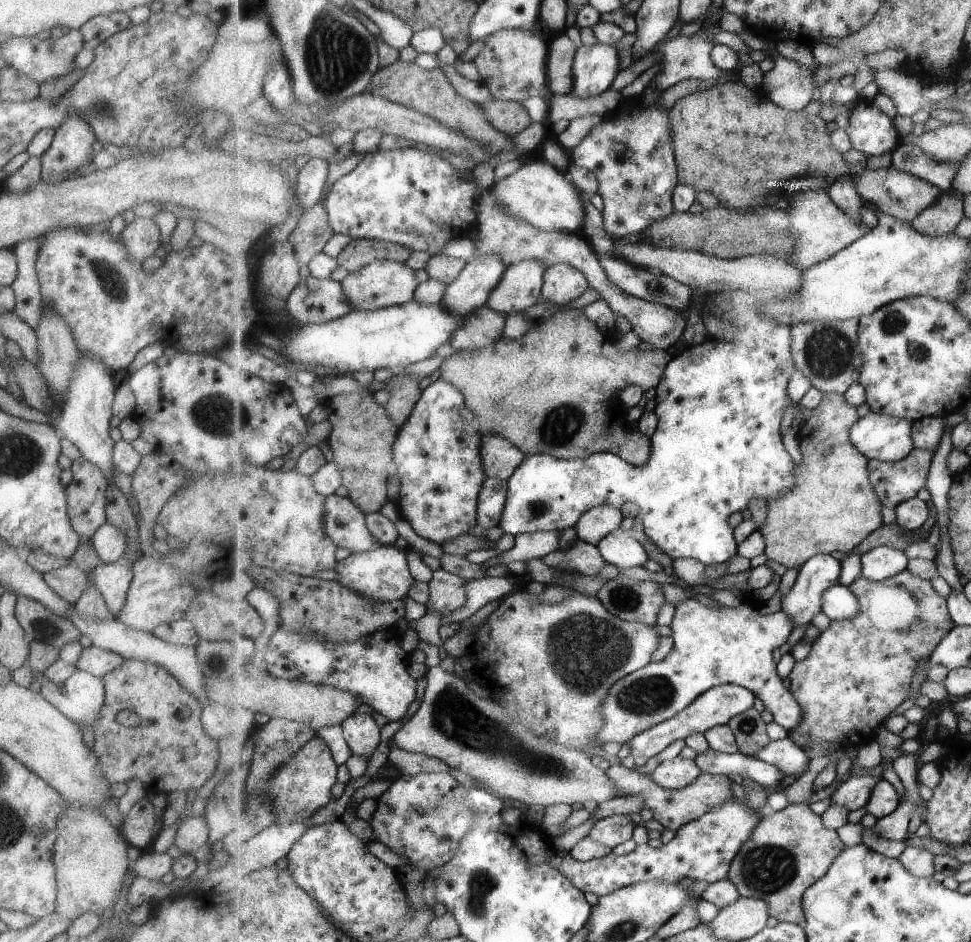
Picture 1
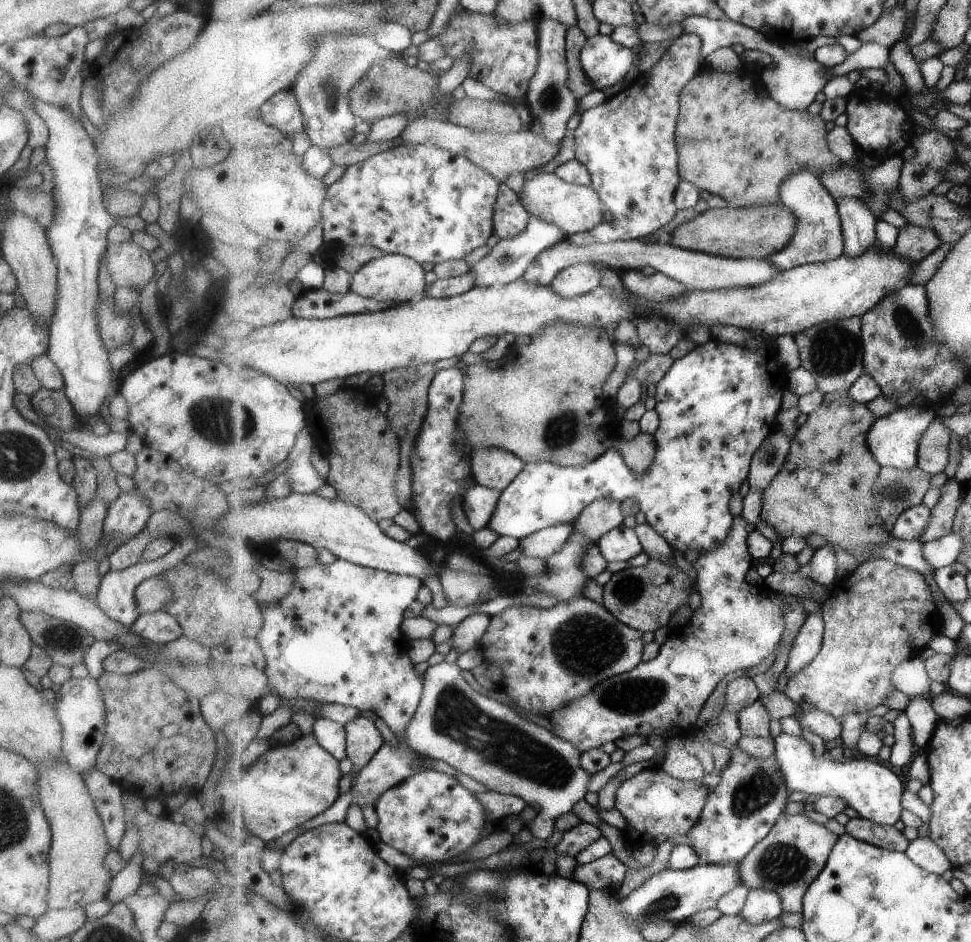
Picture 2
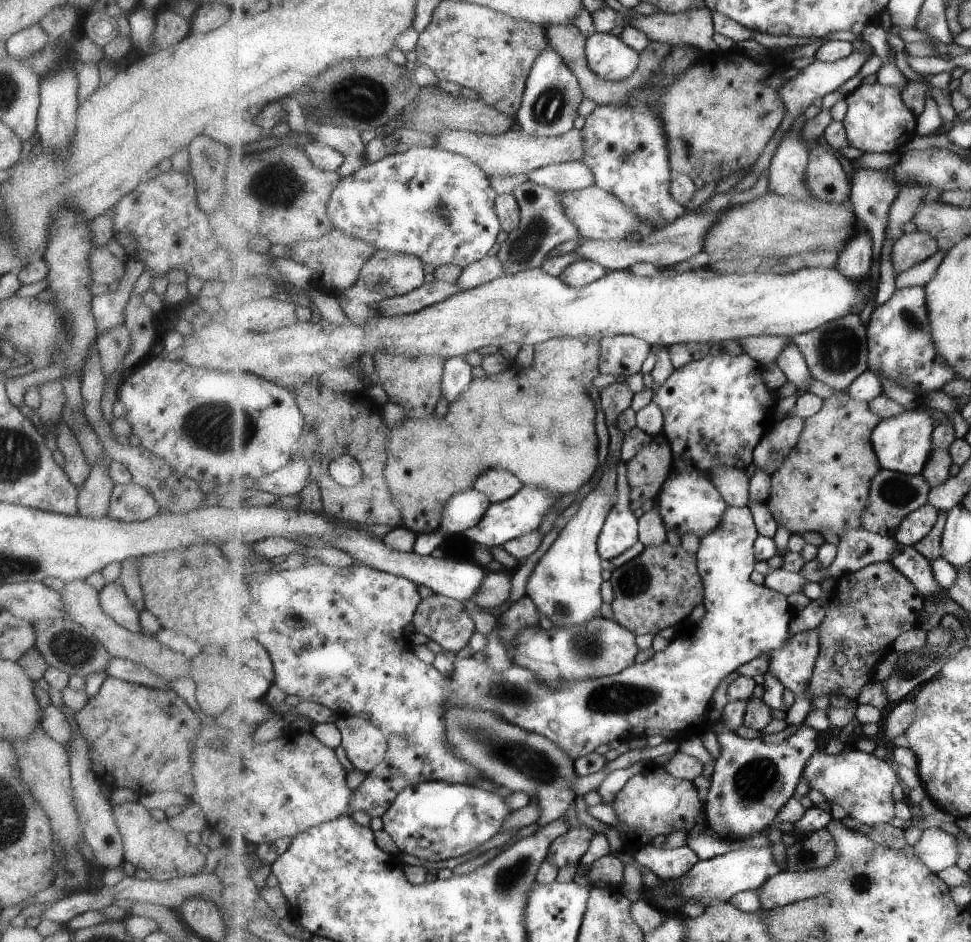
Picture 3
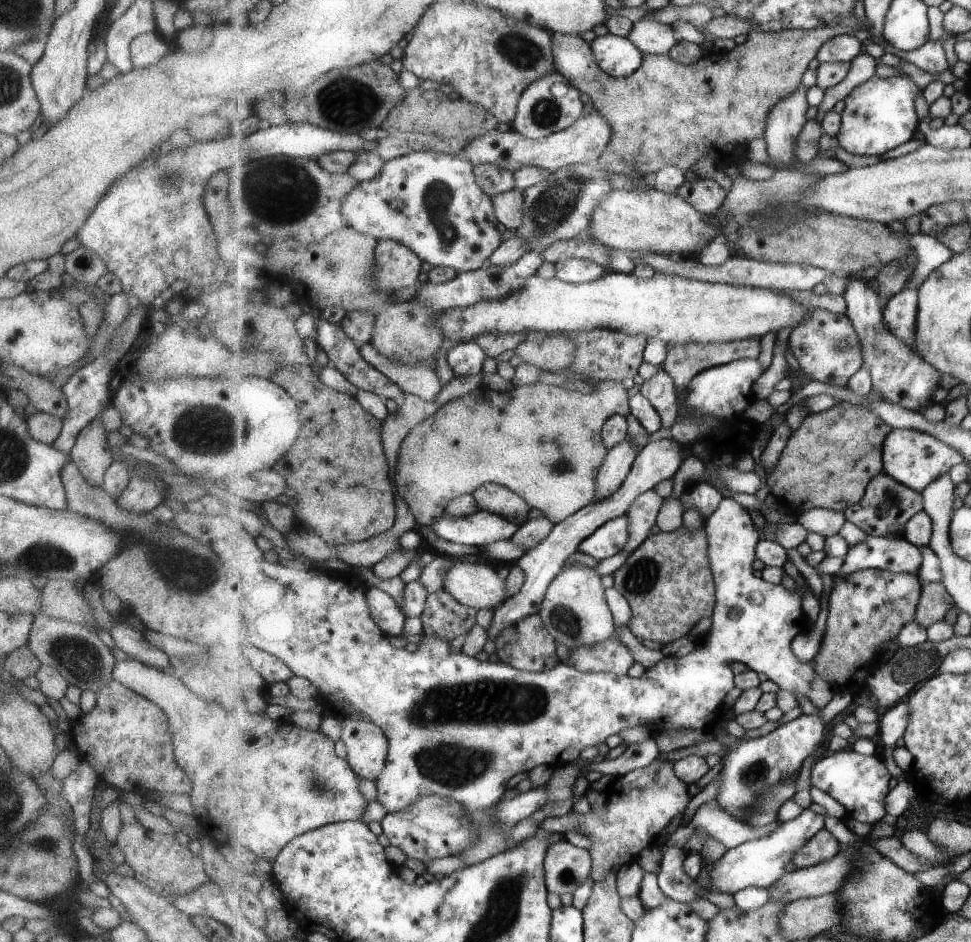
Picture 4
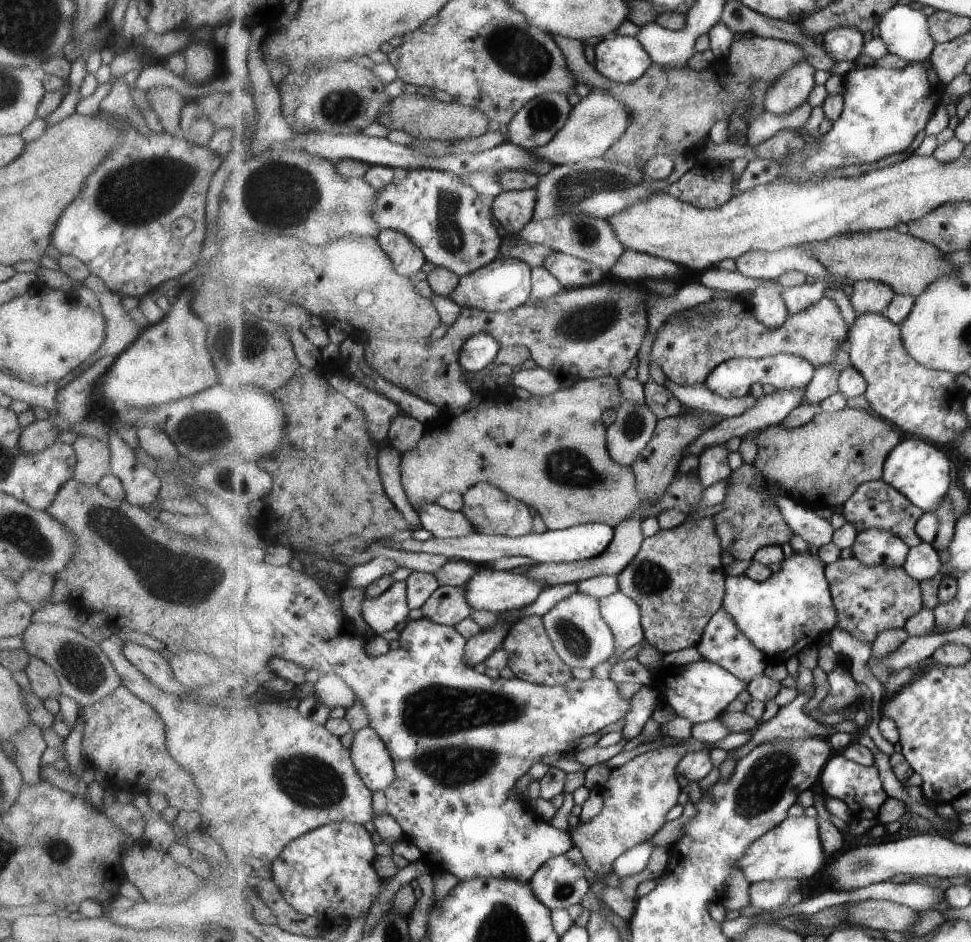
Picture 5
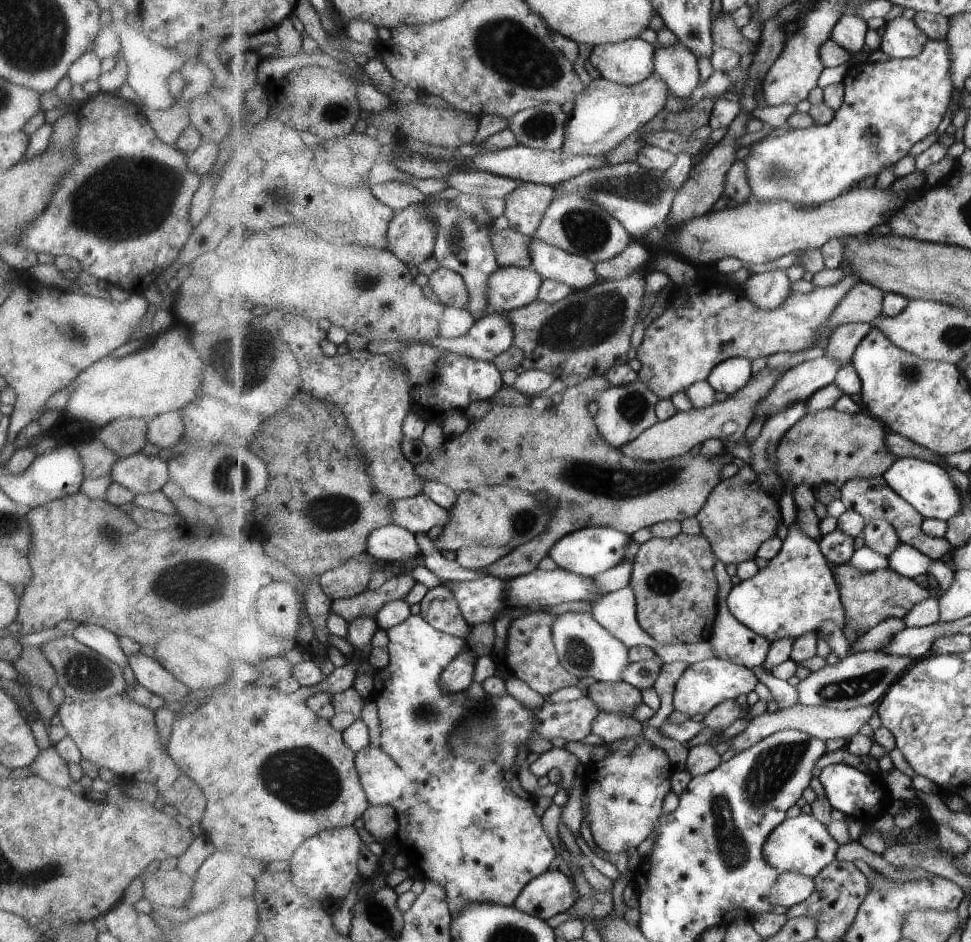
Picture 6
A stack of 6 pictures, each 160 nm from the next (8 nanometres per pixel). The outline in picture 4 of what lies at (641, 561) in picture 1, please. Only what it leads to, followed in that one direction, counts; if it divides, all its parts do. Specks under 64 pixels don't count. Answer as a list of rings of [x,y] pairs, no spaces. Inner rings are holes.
[[[626,513],[595,530],[579,544],[577,551],[601,561],[621,553],[628,541],[629,516]]]

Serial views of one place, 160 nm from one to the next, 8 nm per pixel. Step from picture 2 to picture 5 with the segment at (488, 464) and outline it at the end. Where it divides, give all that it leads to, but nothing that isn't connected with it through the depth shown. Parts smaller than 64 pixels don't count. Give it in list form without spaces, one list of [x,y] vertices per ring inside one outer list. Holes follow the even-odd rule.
[[[480,482],[463,495],[465,506],[462,508],[466,517],[476,526],[476,532],[490,535],[522,537],[533,530],[533,514],[527,503],[507,494],[495,485]]]

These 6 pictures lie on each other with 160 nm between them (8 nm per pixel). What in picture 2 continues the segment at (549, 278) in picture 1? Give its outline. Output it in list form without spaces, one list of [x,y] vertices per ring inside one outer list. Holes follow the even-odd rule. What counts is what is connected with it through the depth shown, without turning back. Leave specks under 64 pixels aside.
[[[596,264],[571,265],[559,272],[550,286],[564,299],[575,299],[589,294],[600,285],[601,269]]]

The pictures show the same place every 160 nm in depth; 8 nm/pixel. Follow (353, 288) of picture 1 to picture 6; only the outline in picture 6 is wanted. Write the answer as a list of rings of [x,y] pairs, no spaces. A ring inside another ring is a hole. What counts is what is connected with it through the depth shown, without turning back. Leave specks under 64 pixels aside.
[[[424,202],[398,210],[388,230],[387,248],[409,268],[434,256],[436,231]]]

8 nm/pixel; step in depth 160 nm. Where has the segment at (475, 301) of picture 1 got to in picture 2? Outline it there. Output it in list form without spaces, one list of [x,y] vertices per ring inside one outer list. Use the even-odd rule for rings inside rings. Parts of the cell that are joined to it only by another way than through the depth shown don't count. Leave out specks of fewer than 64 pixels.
[[[530,213],[530,221],[524,233],[510,239],[501,239],[484,257],[481,257],[481,260],[471,265],[470,273],[474,276],[474,286],[502,287],[521,279],[525,270],[539,254],[565,238],[567,235],[561,227]]]

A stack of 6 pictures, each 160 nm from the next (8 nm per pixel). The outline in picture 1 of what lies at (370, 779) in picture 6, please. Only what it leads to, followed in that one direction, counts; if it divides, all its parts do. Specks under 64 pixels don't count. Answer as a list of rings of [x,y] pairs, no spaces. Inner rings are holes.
[[[355,712],[341,725],[353,754],[367,759],[375,754],[381,744],[381,728],[372,715]]]

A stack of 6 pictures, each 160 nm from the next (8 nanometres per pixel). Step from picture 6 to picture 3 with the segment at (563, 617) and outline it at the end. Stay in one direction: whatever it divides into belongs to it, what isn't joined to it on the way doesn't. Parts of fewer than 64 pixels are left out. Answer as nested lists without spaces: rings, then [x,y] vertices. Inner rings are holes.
[[[596,488],[596,490],[584,500],[580,511],[568,522],[568,525],[560,532],[556,540],[547,550],[547,552],[538,560],[525,588],[525,594],[529,595],[538,608],[543,612],[555,625],[572,627],[584,624],[588,620],[595,618],[601,612],[601,605],[604,598],[601,587],[604,584],[603,576],[603,558],[598,549],[598,538],[604,528],[605,521],[608,520],[610,510],[614,507],[612,491],[609,493],[605,490]]]

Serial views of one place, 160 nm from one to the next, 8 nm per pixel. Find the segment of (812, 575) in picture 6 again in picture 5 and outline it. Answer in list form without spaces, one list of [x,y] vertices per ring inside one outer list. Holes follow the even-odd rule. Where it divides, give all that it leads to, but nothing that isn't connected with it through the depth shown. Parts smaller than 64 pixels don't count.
[[[794,552],[789,559],[781,563],[780,570],[767,581],[755,581],[745,574],[727,575],[725,581],[724,610],[734,619],[739,631],[744,633],[759,651],[772,655],[774,661],[784,664],[790,658],[797,658],[803,648],[816,645],[825,632],[831,634],[836,628],[839,614],[836,604],[833,603],[830,582],[826,576],[826,565],[820,558],[812,556],[811,552],[805,554]]]

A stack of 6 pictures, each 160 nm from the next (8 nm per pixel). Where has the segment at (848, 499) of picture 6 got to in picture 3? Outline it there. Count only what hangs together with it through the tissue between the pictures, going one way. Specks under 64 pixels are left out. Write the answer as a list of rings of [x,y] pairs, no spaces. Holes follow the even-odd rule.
[[[882,468],[872,480],[869,504],[862,514],[862,526],[871,532],[894,538],[905,517],[929,503],[931,489],[923,474],[906,475]]]

